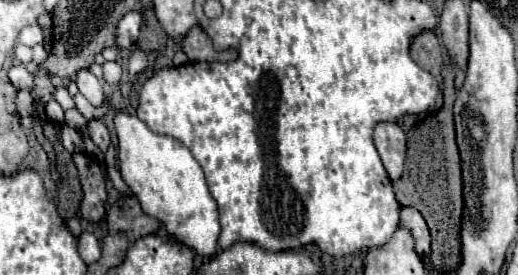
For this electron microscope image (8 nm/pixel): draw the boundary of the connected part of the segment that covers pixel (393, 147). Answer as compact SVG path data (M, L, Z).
M379 122L373 130L373 142L389 178L397 180L405 164L405 133L395 122Z

